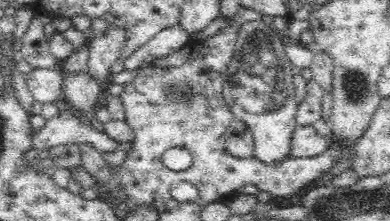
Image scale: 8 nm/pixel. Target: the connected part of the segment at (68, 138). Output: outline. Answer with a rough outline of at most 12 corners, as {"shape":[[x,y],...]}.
{"shape":[[60,113],[31,134],[33,150],[91,144],[99,154],[119,142]]}

